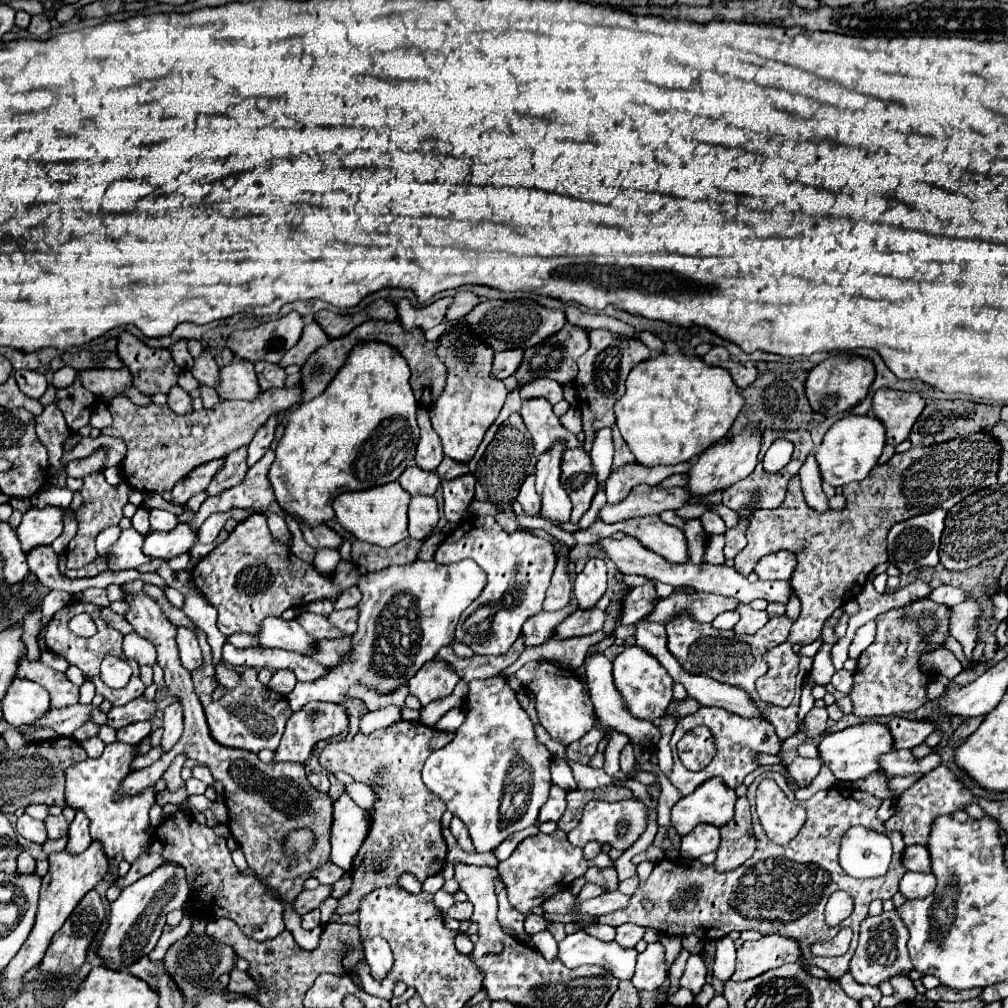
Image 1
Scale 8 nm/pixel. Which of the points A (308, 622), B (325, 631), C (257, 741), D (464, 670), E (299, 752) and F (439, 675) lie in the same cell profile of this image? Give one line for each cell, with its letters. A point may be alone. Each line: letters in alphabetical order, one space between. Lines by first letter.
A B
C
D
E
F

